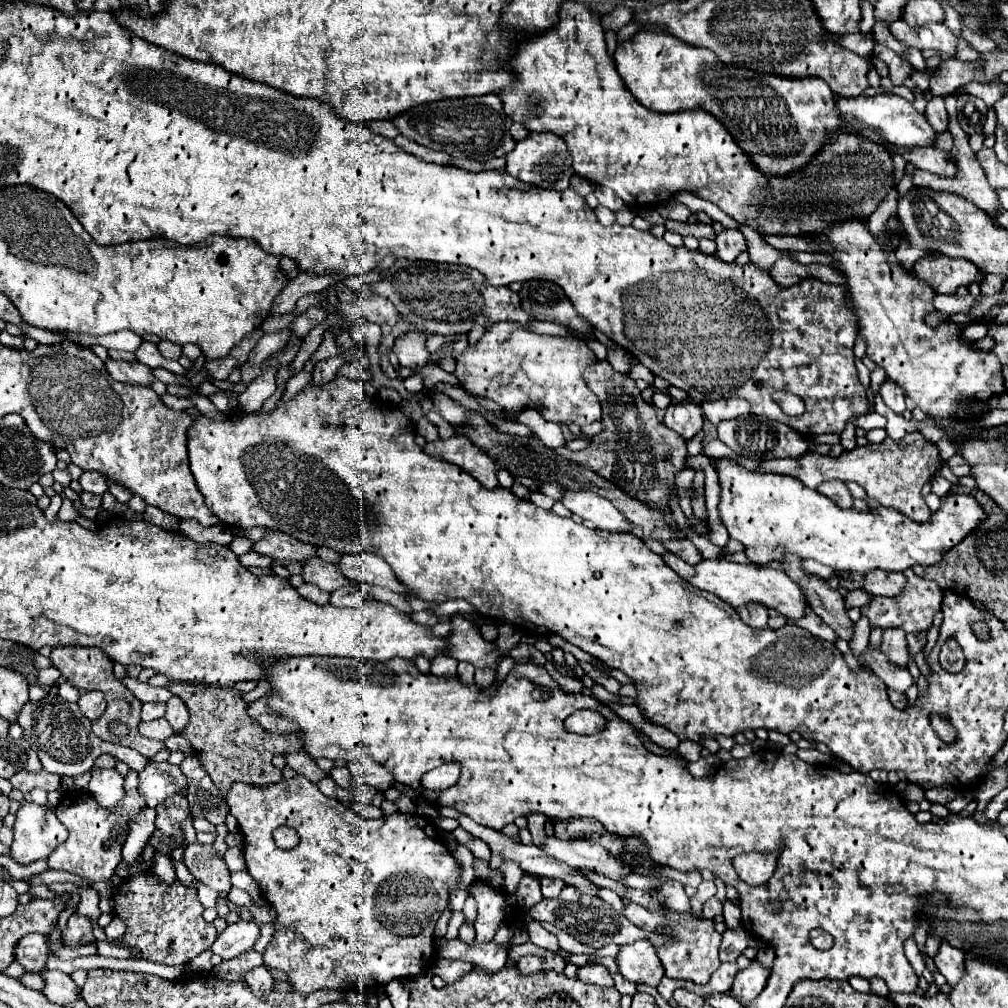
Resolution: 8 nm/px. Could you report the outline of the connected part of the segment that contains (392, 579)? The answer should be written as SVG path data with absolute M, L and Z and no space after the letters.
M344 554L340 562L336 562L342 568L342 574L350 580L358 582L368 582L368 584L378 584L384 586L396 594L412 594L408 588L404 588L390 566L384 562L384 558L376 554Z

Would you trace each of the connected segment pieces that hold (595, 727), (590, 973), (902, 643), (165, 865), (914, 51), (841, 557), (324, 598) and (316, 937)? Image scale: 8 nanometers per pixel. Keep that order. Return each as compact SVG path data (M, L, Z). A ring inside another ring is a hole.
M578 710L566 718L564 728L576 734L598 734L606 728L606 718L594 710Z
M586 964L578 970L578 980L586 984L596 984L596 986L614 986L614 980L608 972L606 966L600 964Z
M888 628L882 634L882 654L896 666L908 668L908 644L906 634L898 628Z
M158 854L156 860L154 860L154 872L156 872L156 876L158 876L160 880L166 880L166 882L172 882L172 880L176 878L174 866L172 866L170 860L168 860L166 856L162 856L162 854Z
M908 48L906 50L906 54L904 54L904 58L916 68L916 70L926 70L926 60L924 60L924 56L922 56L922 52L918 50L918 48Z
M718 458L714 468L720 482L720 520L730 538L744 544L748 560L760 566L796 556L800 560L812 558L830 566L834 572L844 570L862 576L874 568L904 572L916 564L936 564L944 552L984 520L980 504L970 494L954 494L942 500L940 510L934 512L926 524L916 524L892 508L874 512L842 510L820 492L806 488L800 480L772 472L750 472L730 458Z
M304 582L304 584L298 588L298 594L304 596L306 600L314 602L314 604L320 604L320 606L330 604L330 594L322 592L322 590L320 590L318 586L314 586L314 584L306 584L306 582Z
M298 774L290 780L282 780L278 784L268 784L268 786L234 782L230 786L230 792L226 794L226 800L228 800L228 806L230 806L230 814L238 820L238 824L242 828L242 834L244 834L246 870L250 872L254 882L260 886L264 900L268 900L268 904L278 914L278 924L280 924L278 928L280 930L276 930L272 942L268 944L268 948L264 952L264 964L284 970L288 974L288 982L292 984L294 992L314 992L314 990L320 990L320 988L347 992L361 989L364 986L372 988L378 984L383 986L386 982L394 980L394 978L412 978L412 976L422 974L422 972L432 968L434 954L428 954L428 946L434 944L434 926L436 926L440 914L444 912L444 908L448 906L448 898L450 898L452 890L462 882L462 872L460 872L458 862L450 856L446 844L442 844L440 840L436 840L434 836L430 836L426 832L424 820L420 816L408 816L408 814L402 814L402 812L394 812L394 814L388 814L388 816L378 818L378 820L366 820L358 812L354 812L352 808L346 808L344 804L340 804L336 798L324 796L318 790L316 784L310 784L310 780L306 780L304 776L298 776ZM280 826L290 826L298 832L300 844L296 848L280 850L274 844L272 832Z

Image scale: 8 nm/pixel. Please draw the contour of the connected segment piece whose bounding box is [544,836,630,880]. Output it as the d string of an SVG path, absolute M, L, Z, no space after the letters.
M550 836L546 840L544 852L560 862L566 862L570 868L598 870L614 880L630 872L630 866L612 858L602 846L588 840L556 840Z

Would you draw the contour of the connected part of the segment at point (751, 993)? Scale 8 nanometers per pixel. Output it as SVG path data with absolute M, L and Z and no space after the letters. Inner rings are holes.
M754 960L746 970L740 970L736 974L730 992L737 996L742 1004L748 1006L764 990L768 976L770 972Z

